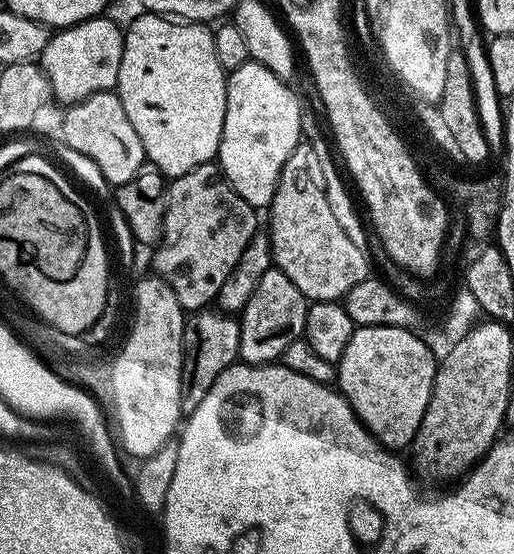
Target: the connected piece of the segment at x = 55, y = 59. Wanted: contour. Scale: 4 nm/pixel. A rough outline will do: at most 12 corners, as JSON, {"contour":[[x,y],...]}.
{"contour":[[97,17],[57,30],[38,63],[55,102],[111,91],[124,31]]}

